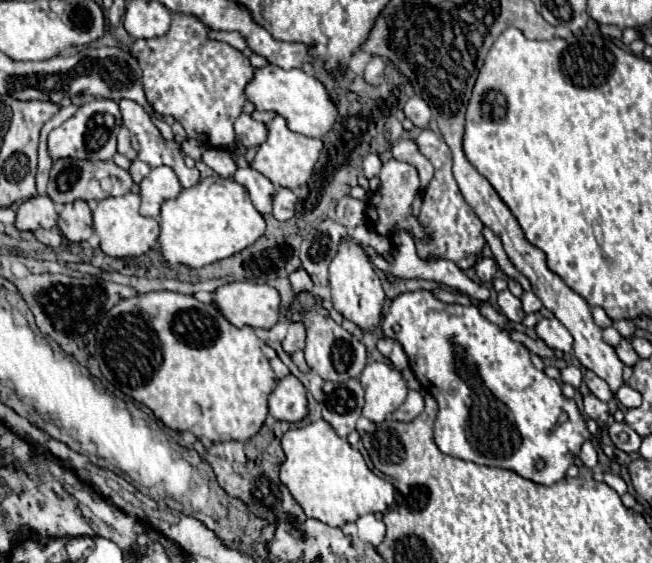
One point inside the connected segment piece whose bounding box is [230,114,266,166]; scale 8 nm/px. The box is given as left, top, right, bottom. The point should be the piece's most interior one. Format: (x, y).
(249, 133)

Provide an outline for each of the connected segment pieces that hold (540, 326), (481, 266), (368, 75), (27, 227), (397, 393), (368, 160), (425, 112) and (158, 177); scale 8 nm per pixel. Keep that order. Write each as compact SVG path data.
M540 318L540 322L536 324L536 334L554 350L560 350L564 354L572 350L574 338L556 318Z
M480 258L478 260L478 264L476 264L476 276L478 276L478 280L482 284L490 284L492 278L496 276L496 272L498 272L498 266L496 266L496 262L492 258Z
M372 56L372 60L364 70L364 80L368 84L380 84L382 76L384 76L384 60L380 56Z
M34 196L20 204L14 226L22 232L34 232L38 228L54 228L56 218L54 202L48 200L48 196Z
M384 362L368 364L360 376L360 384L366 398L362 414L376 424L384 422L386 416L392 414L408 394L404 376Z
M372 152L364 158L364 164L362 164L362 172L364 176L370 180L374 176L380 174L380 168L382 168L382 160L380 160L380 154L378 152Z
M412 96L412 98L406 102L404 114L406 114L408 120L414 122L414 126L418 126L418 128L428 128L430 108L428 108L428 104L426 104L420 96Z
M168 166L152 168L150 174L140 182L140 198L142 198L140 214L158 218L160 204L164 200L176 198L180 192L182 192L182 186L172 168Z

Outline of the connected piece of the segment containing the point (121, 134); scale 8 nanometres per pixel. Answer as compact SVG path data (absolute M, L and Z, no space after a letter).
M120 126L120 130L118 130L118 152L130 160L136 160L136 152L130 148L130 136L124 126Z

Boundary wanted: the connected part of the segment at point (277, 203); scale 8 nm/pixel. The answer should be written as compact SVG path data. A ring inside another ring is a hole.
M280 188L280 192L272 196L272 216L276 220L290 220L294 206L296 206L296 196L288 188Z

